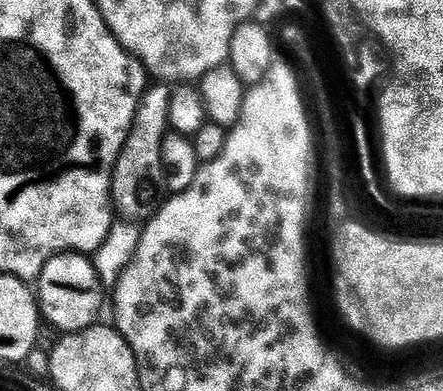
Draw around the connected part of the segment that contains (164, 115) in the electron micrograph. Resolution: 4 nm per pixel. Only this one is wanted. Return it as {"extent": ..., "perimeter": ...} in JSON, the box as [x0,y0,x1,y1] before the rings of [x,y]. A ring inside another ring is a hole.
{"extent":[112,83,171,223],"perimeter":[[[164,83],[155,84],[145,92],[140,101],[139,111],[136,112],[132,129],[128,133],[127,141],[119,153],[118,163],[115,164],[112,176],[112,206],[115,214],[125,222],[140,223],[147,218],[148,211],[145,211],[142,205],[140,189],[144,181],[150,181],[156,175],[163,174],[162,143],[170,129],[171,97],[171,88]]]}

